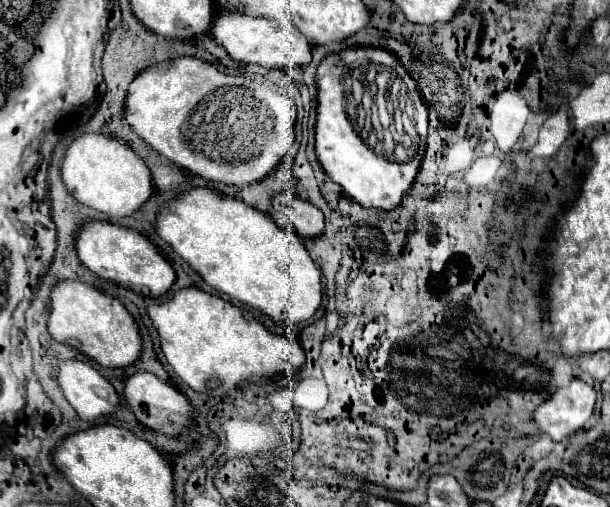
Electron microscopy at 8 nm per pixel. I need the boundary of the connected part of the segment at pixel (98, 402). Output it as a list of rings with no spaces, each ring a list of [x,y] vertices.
[[[59,360],[57,380],[63,396],[81,420],[95,420],[119,406],[115,388],[93,366],[81,360]]]

